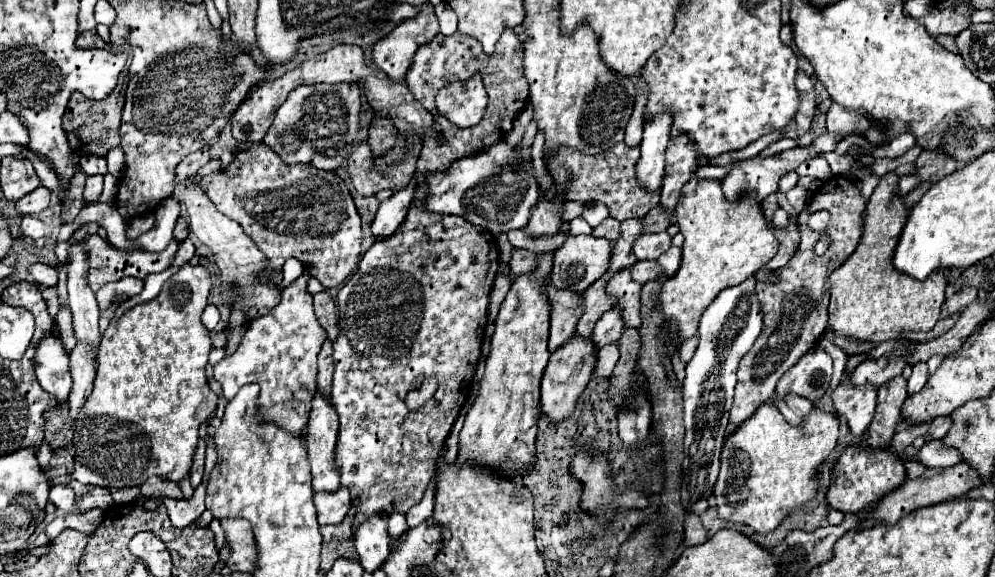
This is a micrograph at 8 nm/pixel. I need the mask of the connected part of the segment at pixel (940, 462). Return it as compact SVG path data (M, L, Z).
M928 441L920 447L916 459L926 467L950 467L960 461L960 453L956 449L944 447L940 441Z

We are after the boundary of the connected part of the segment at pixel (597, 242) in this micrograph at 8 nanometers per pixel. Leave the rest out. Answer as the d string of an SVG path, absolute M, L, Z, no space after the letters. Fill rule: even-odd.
M568 235L564 245L554 253L554 269L550 273L550 281L556 289L570 289L574 293L582 293L590 287L598 277L602 277L608 269L612 243L594 235Z

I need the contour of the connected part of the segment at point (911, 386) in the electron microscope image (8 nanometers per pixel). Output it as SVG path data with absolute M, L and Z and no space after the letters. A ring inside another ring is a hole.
M916 363L912 367L912 375L908 379L908 395L918 393L926 385L926 381L928 381L928 367L926 367L926 363Z

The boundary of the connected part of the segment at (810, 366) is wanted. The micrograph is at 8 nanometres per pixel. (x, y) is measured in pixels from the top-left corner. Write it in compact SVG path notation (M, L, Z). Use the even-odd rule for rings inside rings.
M820 347L810 349L790 371L786 371L778 385L774 399L782 399L786 395L800 395L810 401L816 401L824 395L832 377L832 359Z

